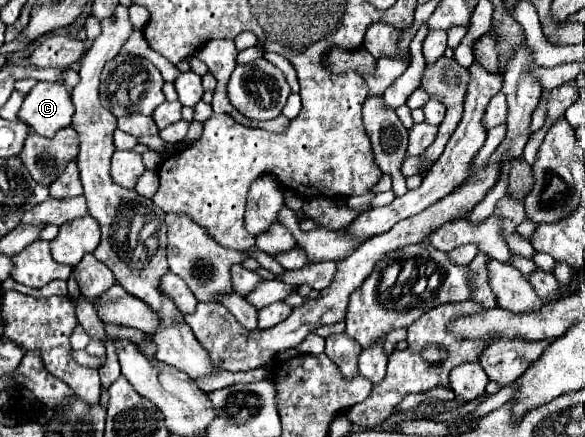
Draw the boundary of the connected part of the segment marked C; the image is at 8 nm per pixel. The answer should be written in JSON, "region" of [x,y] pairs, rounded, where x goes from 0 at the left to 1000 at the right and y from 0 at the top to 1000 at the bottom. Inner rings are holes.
{"region":[[[67,188],[32,252],[32,275],[50,284],[56,302],[87,316],[97,297],[121,284],[121,215],[104,188]]]}

